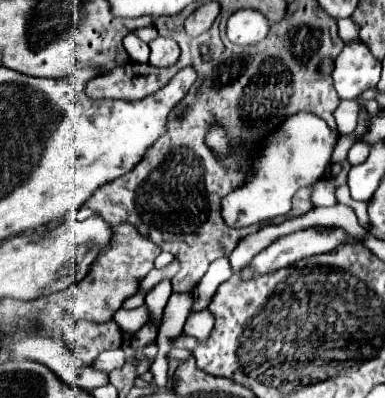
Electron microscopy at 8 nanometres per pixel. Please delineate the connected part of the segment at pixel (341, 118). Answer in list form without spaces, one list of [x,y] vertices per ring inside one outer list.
[[[342,101],[340,107],[336,109],[336,123],[340,133],[352,133],[358,121],[358,111],[360,105],[356,101]]]

